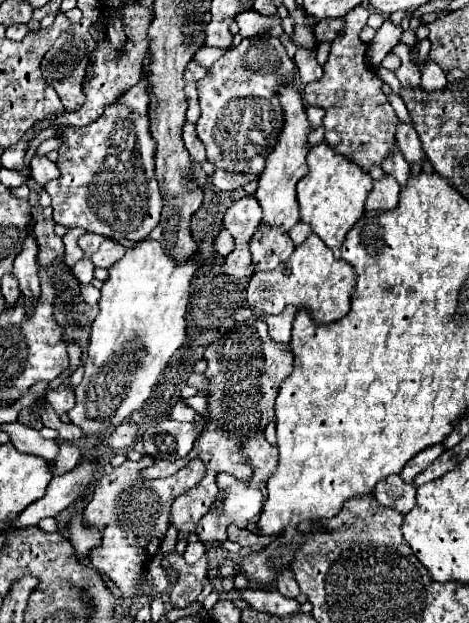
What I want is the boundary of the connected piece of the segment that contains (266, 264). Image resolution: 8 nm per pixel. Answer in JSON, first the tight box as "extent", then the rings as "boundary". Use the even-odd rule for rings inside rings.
{"extent":[251,232,293,272],"boundary":[[[261,232],[251,240],[251,264],[253,272],[275,270],[279,264],[289,260],[293,254],[293,244],[289,244],[289,236],[281,236],[281,232]]]}

